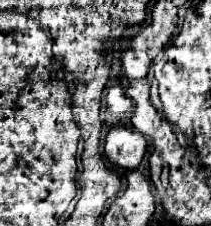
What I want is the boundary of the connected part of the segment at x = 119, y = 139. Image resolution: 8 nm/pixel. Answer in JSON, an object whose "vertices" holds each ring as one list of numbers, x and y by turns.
{"vertices":[[113,127,105,137,105,157,111,165,137,169,147,151,147,139,125,127]]}

